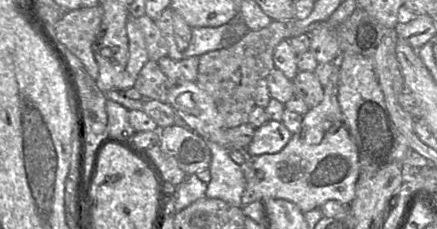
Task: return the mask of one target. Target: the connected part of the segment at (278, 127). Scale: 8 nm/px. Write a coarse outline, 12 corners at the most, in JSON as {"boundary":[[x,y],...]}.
{"boundary":[[281,121],[256,128],[248,156],[274,154],[291,139]]}

